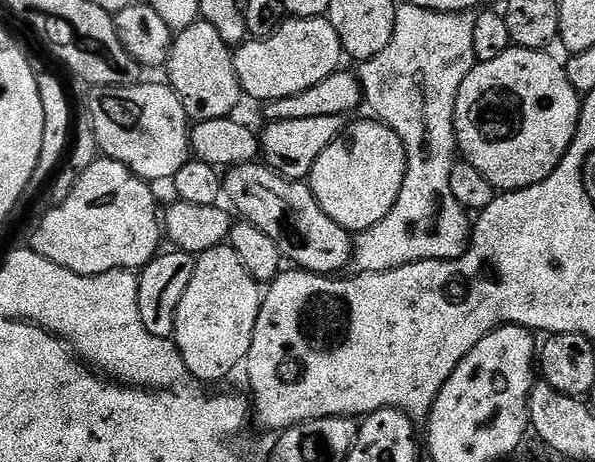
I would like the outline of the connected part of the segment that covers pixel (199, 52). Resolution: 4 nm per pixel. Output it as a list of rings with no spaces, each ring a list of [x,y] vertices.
[[[204,20],[192,22],[185,30],[176,31],[169,53],[167,82],[183,102],[183,108],[194,123],[228,118],[243,99],[239,76],[233,63],[234,51]]]

